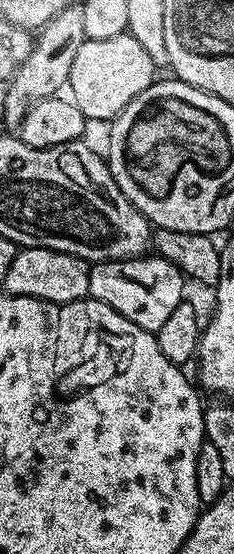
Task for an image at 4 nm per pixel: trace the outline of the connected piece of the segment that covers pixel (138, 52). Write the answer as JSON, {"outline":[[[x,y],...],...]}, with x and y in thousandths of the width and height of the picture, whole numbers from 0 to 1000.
{"outline":[[[551,58],[496,63],[496,70],[376,70],[350,79],[342,92],[325,92],[291,168],[316,191],[368,209],[372,220],[470,222],[513,200],[530,200],[530,193],[547,193],[547,186],[564,186],[564,179],[581,179],[581,171],[658,152],[658,132],[667,121],[632,92],[615,92],[615,85],[598,85],[598,78],[581,78]]]}

